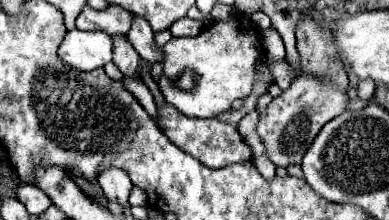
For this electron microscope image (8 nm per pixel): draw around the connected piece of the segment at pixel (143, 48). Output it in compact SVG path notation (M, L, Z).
M134 16L132 28L130 28L130 32L126 36L128 36L130 44L140 54L142 60L146 60L150 64L154 64L158 60L164 60L164 50L162 50L162 46L158 46L154 42L154 32L152 32L150 24L142 16Z

